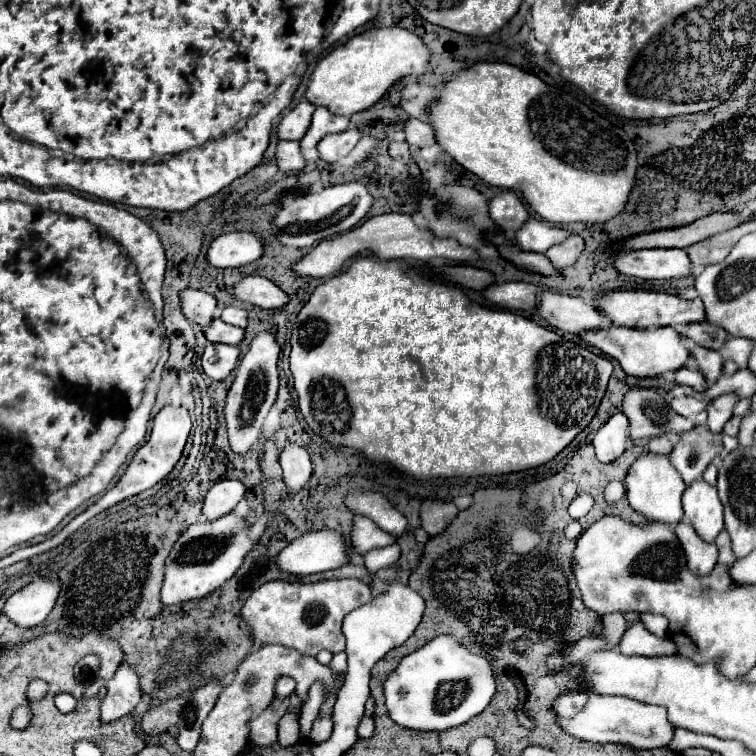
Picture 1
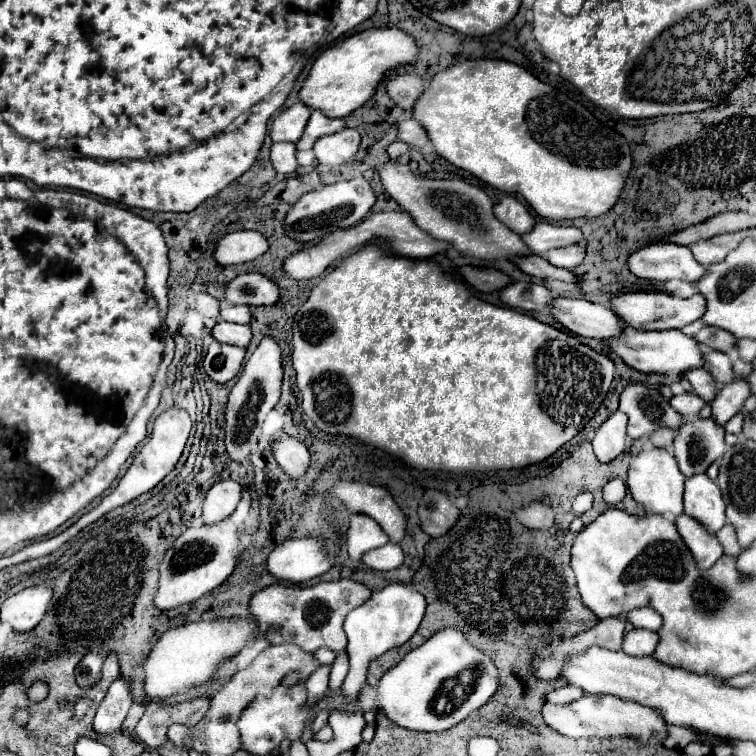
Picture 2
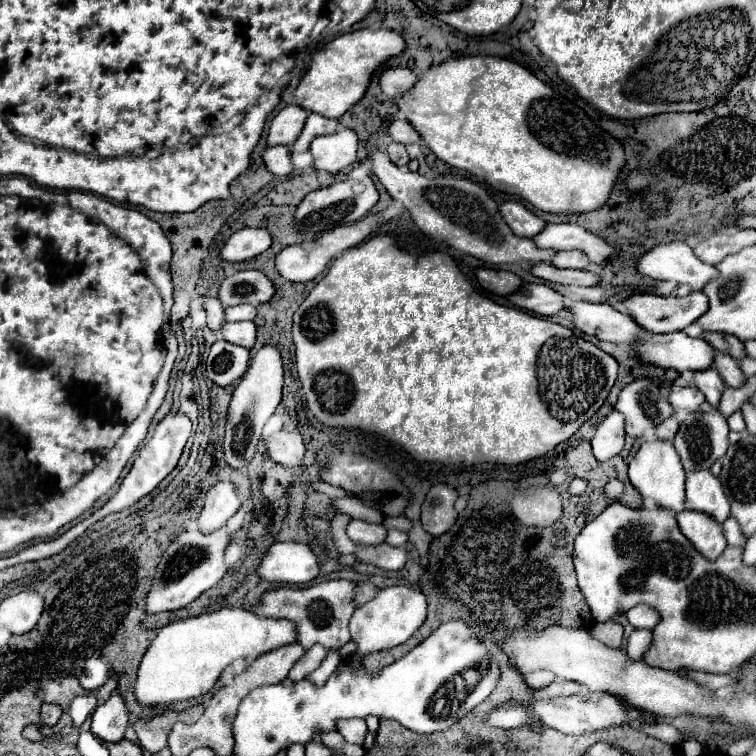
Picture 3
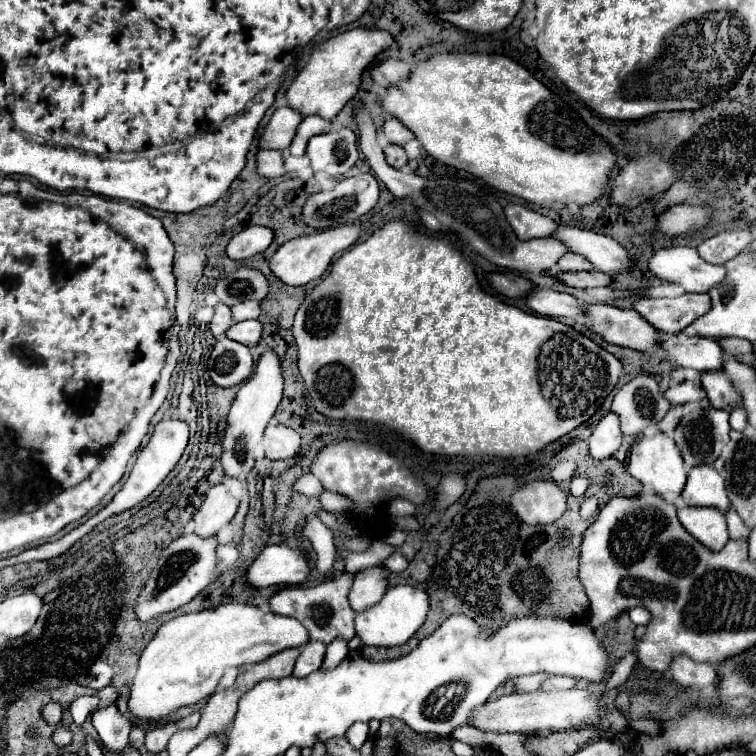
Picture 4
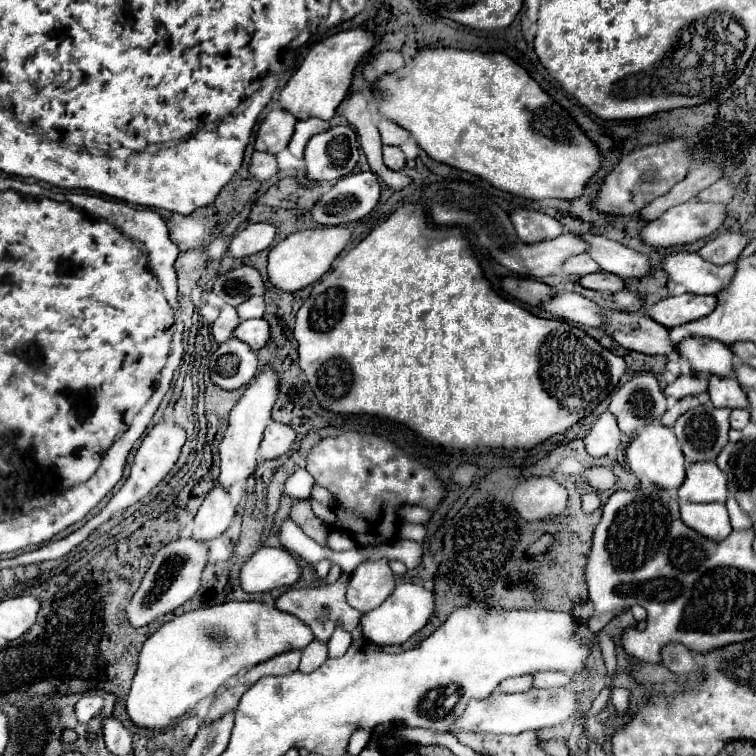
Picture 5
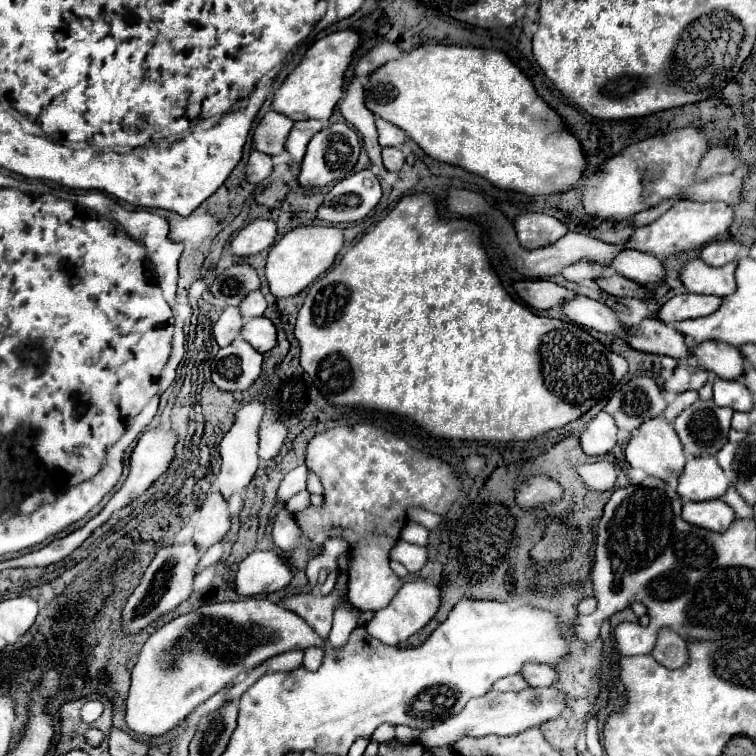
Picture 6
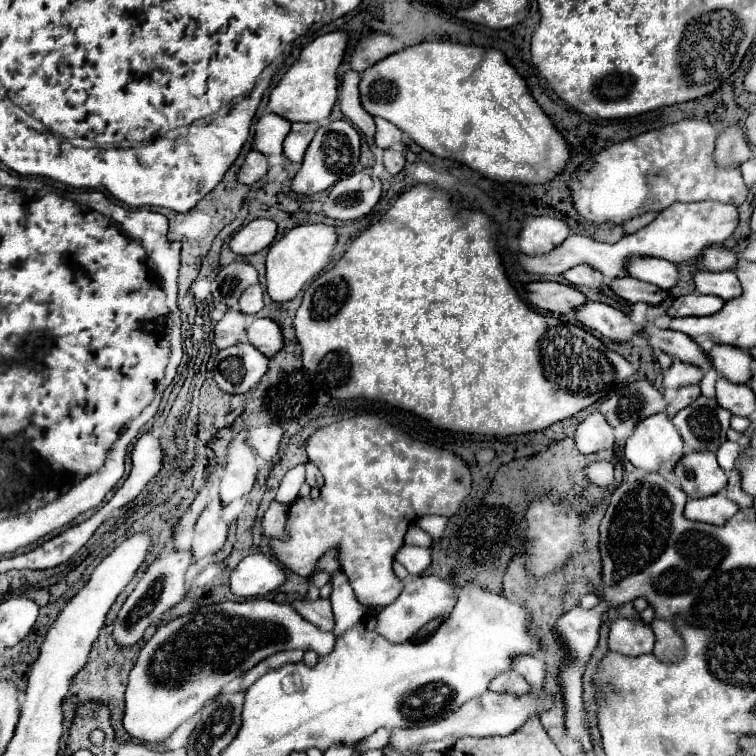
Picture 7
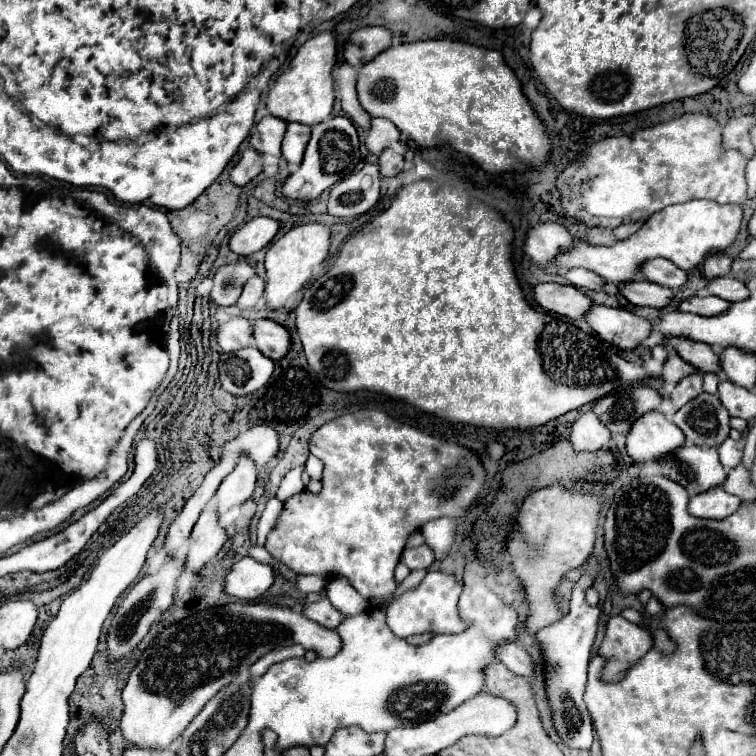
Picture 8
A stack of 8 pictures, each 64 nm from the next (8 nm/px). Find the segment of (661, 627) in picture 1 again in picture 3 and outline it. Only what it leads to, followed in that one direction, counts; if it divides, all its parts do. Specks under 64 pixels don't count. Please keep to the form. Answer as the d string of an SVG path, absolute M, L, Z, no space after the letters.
M636 606L636 608L628 610L626 616L634 628L652 630L658 624L658 612L652 612L652 608L648 608L648 606Z

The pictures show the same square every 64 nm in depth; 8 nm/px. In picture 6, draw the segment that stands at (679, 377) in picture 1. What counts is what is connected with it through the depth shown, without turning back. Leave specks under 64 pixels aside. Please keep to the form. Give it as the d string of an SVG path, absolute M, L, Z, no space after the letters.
M714 380L714 402L718 406L728 406L734 412L750 412L754 408L752 404L752 392L740 382L740 380Z

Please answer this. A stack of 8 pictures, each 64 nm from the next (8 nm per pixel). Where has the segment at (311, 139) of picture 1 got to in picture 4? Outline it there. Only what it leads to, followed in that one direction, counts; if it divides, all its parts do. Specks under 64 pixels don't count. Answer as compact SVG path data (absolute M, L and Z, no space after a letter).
M306 116L306 118L300 122L300 126L298 126L298 132L296 132L296 136L294 136L292 144L290 144L290 152L292 152L294 156L302 156L304 150L306 150L308 140L310 140L312 136L316 136L316 134L326 134L326 132L330 132L330 130L332 130L332 122L328 122L328 120L320 118L320 116Z

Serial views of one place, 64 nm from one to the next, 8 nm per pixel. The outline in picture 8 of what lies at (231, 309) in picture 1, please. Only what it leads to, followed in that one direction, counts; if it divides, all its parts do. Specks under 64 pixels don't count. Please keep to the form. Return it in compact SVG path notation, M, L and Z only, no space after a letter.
M256 274L252 276L252 280L248 280L248 284L244 284L244 290L242 290L242 296L238 300L238 306L240 308L256 308L260 298L262 298L262 292L264 292L264 280Z

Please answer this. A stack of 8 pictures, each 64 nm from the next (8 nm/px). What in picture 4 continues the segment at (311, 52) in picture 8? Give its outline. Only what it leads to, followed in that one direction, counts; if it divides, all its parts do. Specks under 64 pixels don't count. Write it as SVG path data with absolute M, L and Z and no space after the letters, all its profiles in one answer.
M354 28L324 40L314 48L310 60L286 90L288 106L300 114L304 112L304 116L318 114L326 120L332 120L344 108L344 104L356 96L362 72L390 44L394 44L394 38L388 32L370 28Z

